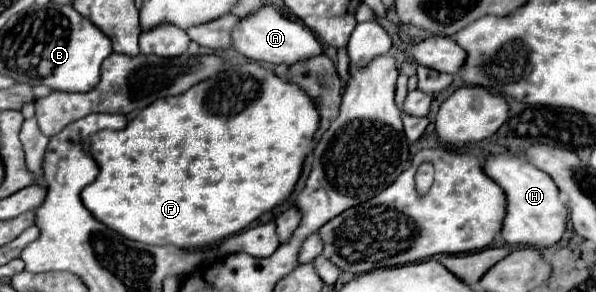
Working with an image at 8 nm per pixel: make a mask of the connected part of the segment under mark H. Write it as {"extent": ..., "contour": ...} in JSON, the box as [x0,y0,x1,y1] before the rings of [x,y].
{"extent":[482,153,566,247],"contour":[[[496,153],[484,157],[482,163],[484,173],[496,181],[502,191],[506,193],[506,217],[502,221],[500,235],[508,245],[530,245],[530,247],[550,247],[556,241],[560,241],[564,229],[566,229],[566,205],[558,199],[558,187],[554,181],[536,169],[526,159],[514,155],[514,153]]]}

